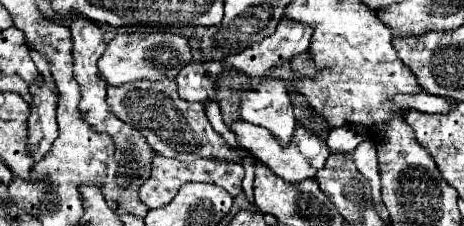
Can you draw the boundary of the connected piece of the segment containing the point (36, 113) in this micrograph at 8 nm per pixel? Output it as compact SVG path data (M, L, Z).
M31 54L33 62L39 66L39 72L43 78L47 78L43 88L31 86L31 116L27 120L27 150L33 162L41 162L43 156L49 152L51 144L57 138L57 126L55 126L55 108L57 108L57 90L53 86L53 78L49 72L47 62L39 58L39 54Z

